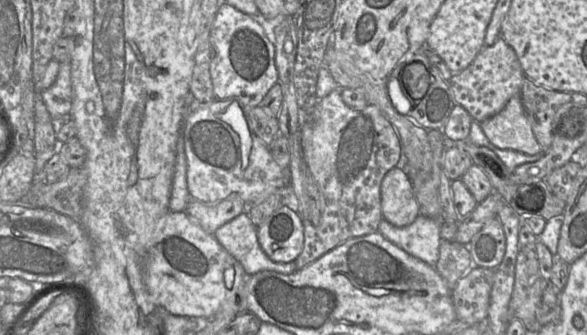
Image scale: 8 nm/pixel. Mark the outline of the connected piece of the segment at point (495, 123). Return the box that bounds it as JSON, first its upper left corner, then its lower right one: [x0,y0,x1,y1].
[481,94,544,155]

